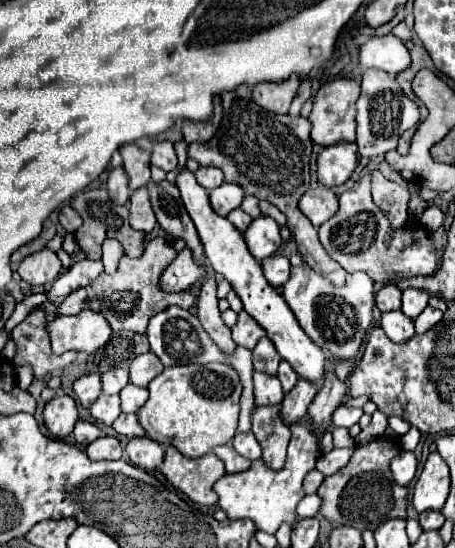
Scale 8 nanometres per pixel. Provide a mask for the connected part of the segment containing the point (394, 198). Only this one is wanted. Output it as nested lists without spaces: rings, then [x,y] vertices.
[[[375,170],[371,174],[371,192],[373,202],[389,212],[389,222],[395,226],[403,226],[407,220],[407,202],[411,196],[409,190],[397,182],[387,180],[379,170]]]

